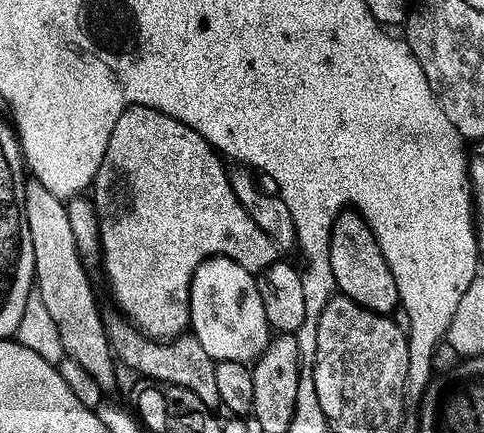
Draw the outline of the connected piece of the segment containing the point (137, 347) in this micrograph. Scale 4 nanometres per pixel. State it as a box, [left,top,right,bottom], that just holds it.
[106,315,220,410]

